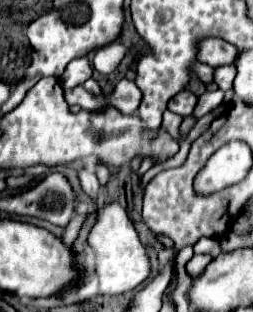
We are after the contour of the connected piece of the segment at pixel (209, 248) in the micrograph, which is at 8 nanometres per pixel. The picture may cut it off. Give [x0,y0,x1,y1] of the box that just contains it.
[193,238,221,256]

